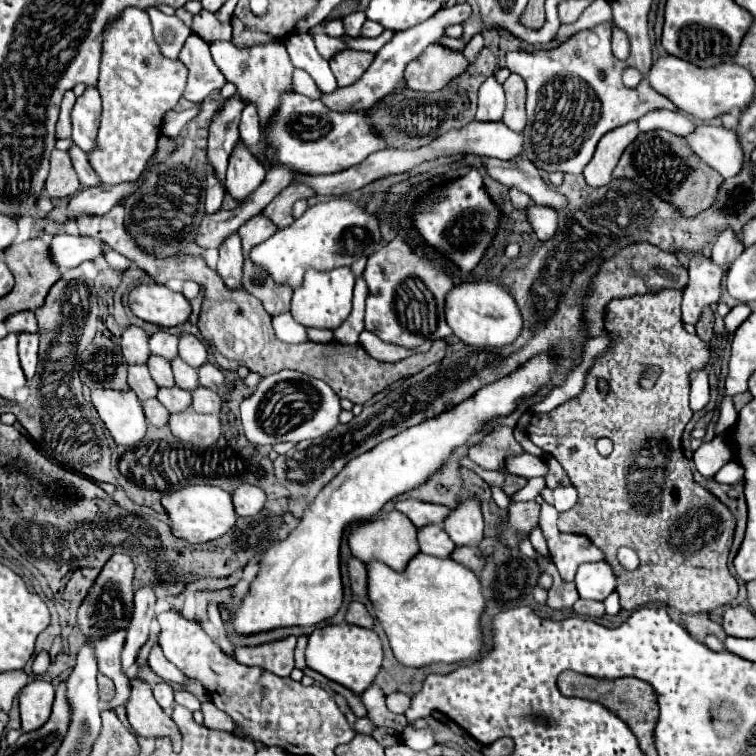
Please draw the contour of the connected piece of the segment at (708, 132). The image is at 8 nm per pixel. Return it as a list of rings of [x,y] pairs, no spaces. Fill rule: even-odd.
[[[697,126],[697,130],[685,136],[691,150],[715,168],[723,178],[733,178],[743,170],[743,148],[735,130],[723,126]]]

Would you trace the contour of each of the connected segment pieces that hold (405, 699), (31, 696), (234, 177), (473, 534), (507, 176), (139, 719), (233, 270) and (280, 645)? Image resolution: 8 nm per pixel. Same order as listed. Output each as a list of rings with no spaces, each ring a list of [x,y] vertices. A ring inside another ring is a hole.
[[[393,692],[387,696],[387,708],[395,714],[405,714],[411,704],[411,697],[402,692]]]
[[[31,680],[21,692],[19,692],[19,708],[21,708],[21,722],[23,732],[33,732],[41,728],[51,714],[53,706],[53,686],[45,680]]]
[[[239,140],[231,152],[229,170],[227,170],[227,192],[237,200],[247,198],[265,178],[263,162],[245,148]]]
[[[473,496],[461,500],[443,520],[443,528],[457,546],[479,544],[483,540],[481,502]]]
[[[483,158],[481,164],[487,168],[487,174],[503,184],[505,188],[517,188],[519,192],[525,192],[535,204],[541,206],[551,206],[551,208],[561,208],[565,204],[563,196],[559,196],[541,176],[535,164],[529,160],[523,162],[505,162],[505,160],[495,160],[495,158]]]
[[[131,678],[131,696],[125,704],[127,718],[135,734],[145,738],[171,738],[173,748],[179,750],[179,730],[173,720],[155,702],[151,686],[145,680]]]
[[[231,234],[219,246],[217,272],[223,276],[223,280],[229,288],[241,288],[241,268],[243,268],[241,240],[237,234]]]
[[[289,636],[285,640],[263,644],[257,648],[237,648],[235,654],[241,664],[259,666],[279,676],[289,676],[291,670],[295,668],[293,650],[295,650],[295,638]]]

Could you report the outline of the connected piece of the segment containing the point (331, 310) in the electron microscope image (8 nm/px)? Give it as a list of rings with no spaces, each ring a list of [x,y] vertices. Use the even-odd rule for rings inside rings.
[[[349,266],[335,268],[335,270],[329,270],[329,272],[319,272],[319,270],[309,268],[305,272],[305,278],[303,278],[301,286],[293,290],[291,314],[305,328],[327,328],[327,330],[335,330],[335,328],[341,326],[341,322],[351,312],[353,286],[355,286],[355,274],[351,272]]]

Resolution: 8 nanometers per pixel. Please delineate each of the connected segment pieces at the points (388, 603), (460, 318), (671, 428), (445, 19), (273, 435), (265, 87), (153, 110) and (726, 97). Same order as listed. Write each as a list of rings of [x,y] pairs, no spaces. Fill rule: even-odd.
[[[419,552],[409,560],[403,572],[395,572],[387,564],[373,560],[367,564],[367,596],[373,604],[375,618],[381,622],[393,654],[401,664],[419,668],[433,662],[463,662],[475,658],[481,650],[479,618],[485,604],[479,588],[479,578],[469,568],[453,562],[451,558],[435,558]]]
[[[467,280],[457,284],[445,298],[445,318],[453,334],[465,344],[473,346],[499,348],[511,344],[523,328],[523,320],[519,316],[515,300],[499,282],[493,280]]]
[[[663,288],[643,296],[611,300],[605,308],[603,322],[605,332],[613,338],[613,344],[589,368],[583,392],[551,412],[533,414],[527,426],[529,440],[563,466],[571,486],[579,494],[577,504],[559,514],[559,530],[589,536],[589,540],[603,550],[605,560],[615,568],[617,574],[617,594],[621,596],[621,606],[629,612],[659,600],[679,612],[699,614],[711,612],[737,598],[737,580],[731,576],[727,566],[737,520],[723,502],[719,502],[711,492],[693,480],[693,472],[681,450],[681,434],[693,416],[689,408],[691,376],[703,370],[711,358],[709,344],[683,330],[681,296],[683,290]],[[651,364],[661,368],[661,376],[653,388],[643,390],[639,388],[639,378]],[[599,380],[607,380],[607,392],[599,390]],[[599,438],[609,438],[613,442],[611,456],[603,458],[597,452],[595,442]],[[637,496],[647,500],[651,498],[651,504],[639,502]],[[621,546],[633,548],[639,554],[639,560],[645,564],[633,572],[625,570],[617,562],[617,548]]]
[[[465,2],[465,4],[457,4],[453,8],[447,8],[447,10],[439,10],[435,16],[431,16],[429,20],[409,28],[409,30],[403,30],[403,32],[397,32],[393,36],[391,42],[387,42],[377,54],[375,54],[375,60],[373,64],[367,68],[367,72],[351,86],[347,88],[337,88],[335,92],[331,94],[323,94],[321,96],[321,102],[329,108],[329,110],[335,110],[335,112],[355,112],[355,110],[367,110],[371,108],[375,102],[379,102],[383,96],[387,96],[393,88],[399,86],[399,82],[403,80],[403,70],[407,66],[407,62],[411,62],[413,58],[417,58],[429,44],[433,44],[435,40],[439,40],[445,32],[447,26],[451,24],[461,24],[465,22],[467,18],[471,16],[471,6]]]
[[[281,370],[263,376],[255,392],[241,402],[243,432],[251,444],[279,444],[301,442],[327,434],[339,422],[339,396],[317,378],[297,370]]]
[[[223,42],[223,44],[211,44],[211,56],[219,56],[219,60],[215,62],[219,64],[219,70],[223,72],[227,82],[233,82],[237,86],[237,94],[257,108],[259,118],[261,118],[261,132],[263,132],[259,152],[265,156],[265,162],[273,166],[277,158],[275,158],[275,148],[271,148],[271,142],[267,140],[267,128],[271,124],[271,118],[279,110],[281,94],[293,92],[293,86],[291,86],[293,64],[287,56],[285,46],[281,42],[269,42],[269,44],[255,44],[251,48],[239,50],[231,42]]]
[[[127,8],[127,12],[109,24],[103,40],[99,76],[103,116],[97,134],[97,152],[89,154],[91,166],[95,166],[103,184],[135,182],[141,176],[147,160],[157,150],[163,116],[175,108],[185,82],[187,68],[179,60],[169,60],[159,52],[145,10]]]
[[[665,56],[653,62],[647,80],[655,92],[669,98],[681,112],[699,120],[711,120],[727,112],[743,110],[753,100],[755,94],[755,82],[751,72],[731,62],[713,68],[699,68],[681,58]]]

